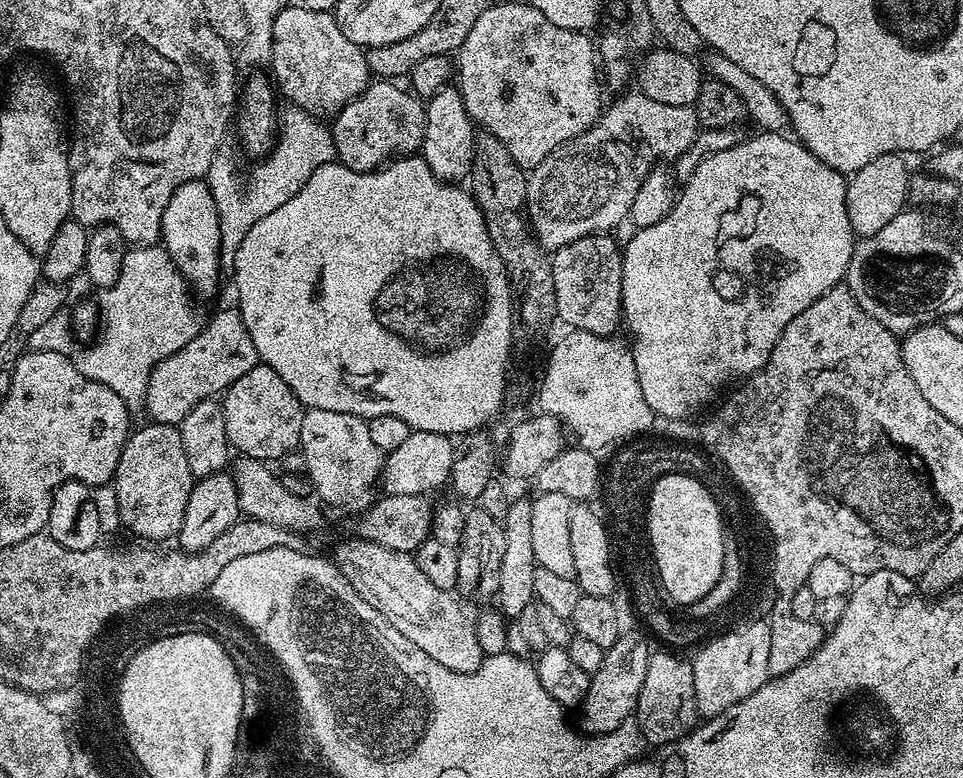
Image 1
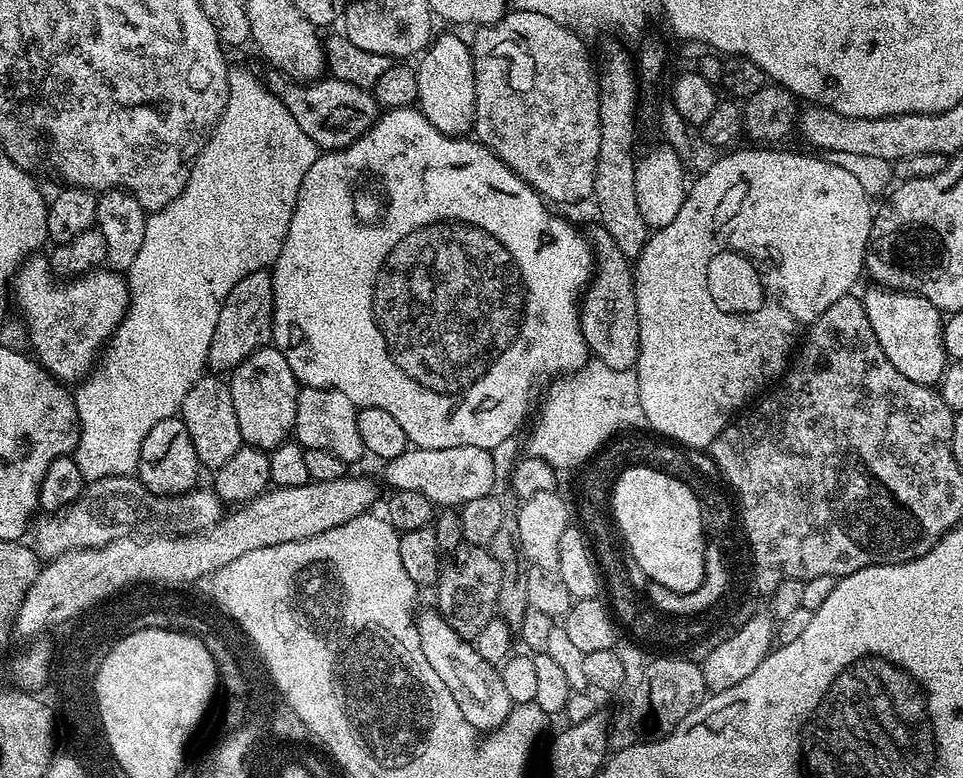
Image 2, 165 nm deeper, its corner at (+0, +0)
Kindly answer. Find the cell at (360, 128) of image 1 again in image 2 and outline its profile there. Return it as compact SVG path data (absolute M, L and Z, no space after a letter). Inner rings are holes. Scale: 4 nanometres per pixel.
M272 70L266 76L269 90L294 114L294 122L302 134L316 143L320 150L348 148L364 132L370 131L381 115L382 109L375 96L367 88L359 88L333 78L321 78L311 82L293 82L287 76Z

